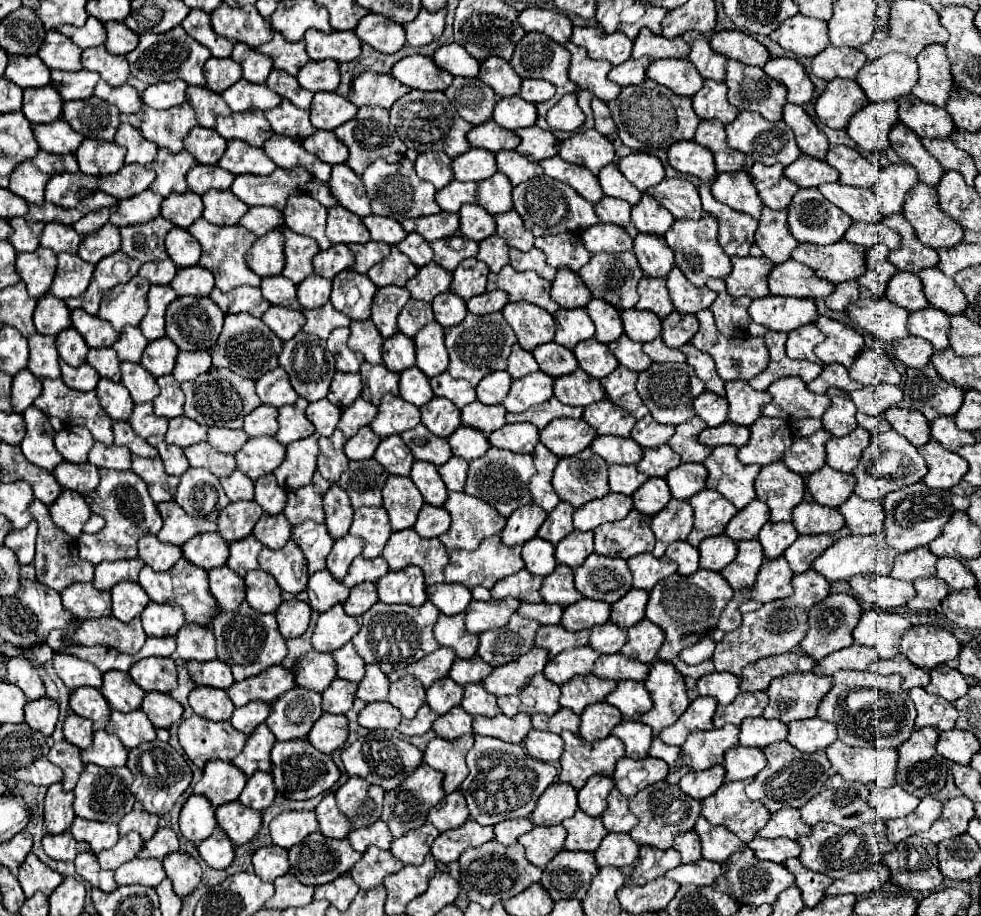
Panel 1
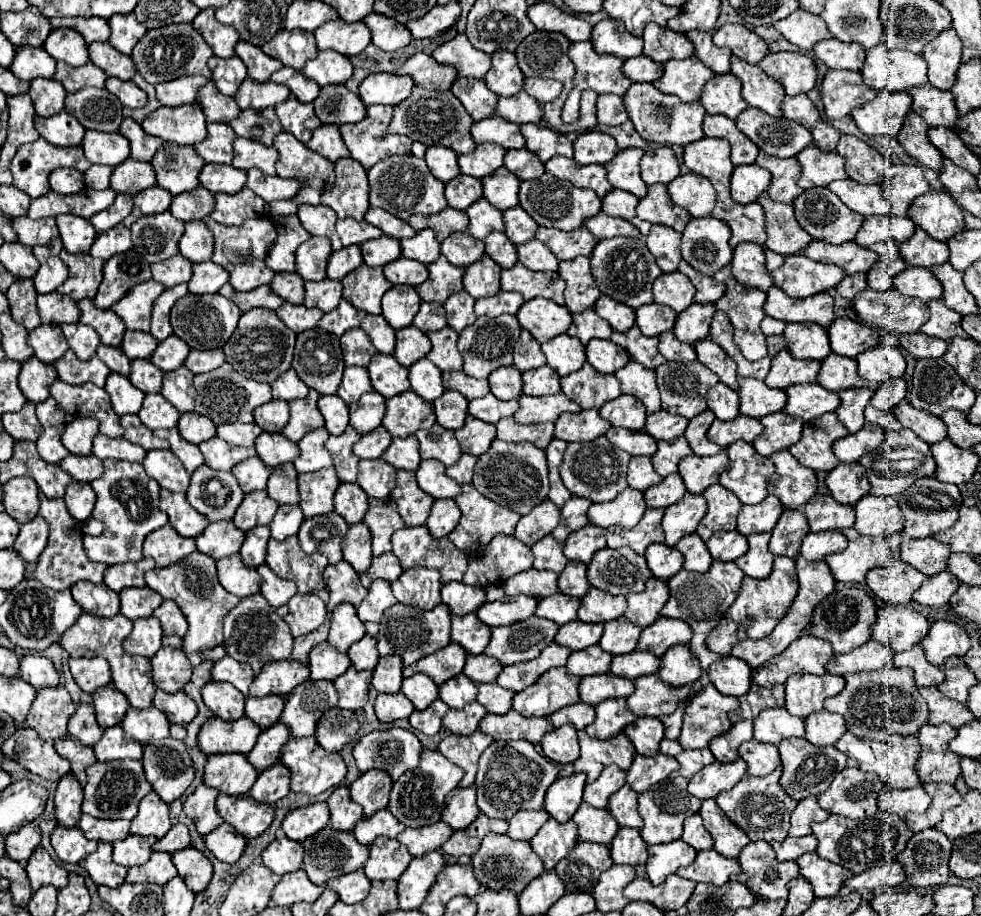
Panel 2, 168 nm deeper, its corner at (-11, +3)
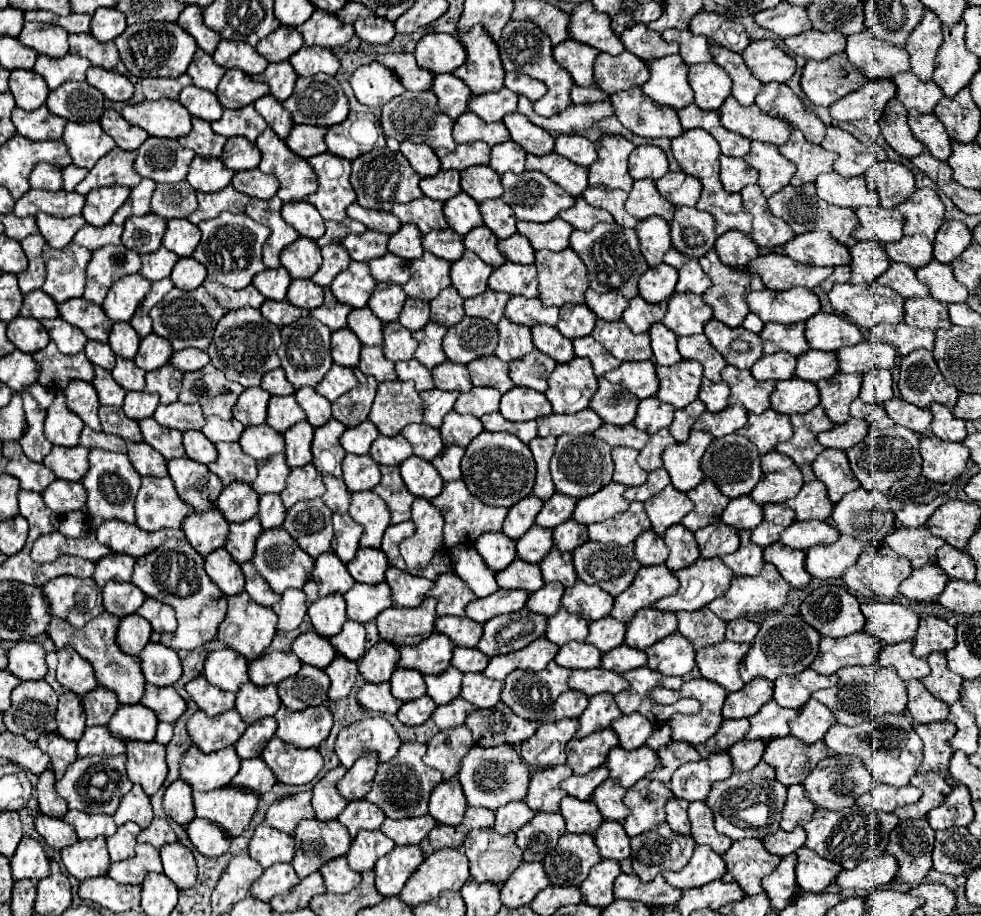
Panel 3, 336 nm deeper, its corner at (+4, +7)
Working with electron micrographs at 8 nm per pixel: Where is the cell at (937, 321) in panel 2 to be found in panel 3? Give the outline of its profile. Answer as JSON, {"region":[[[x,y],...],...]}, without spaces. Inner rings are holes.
{"region":[[[926,296],[926,298],[910,298],[906,300],[906,316],[904,322],[914,328],[952,328],[952,322],[948,318],[946,304],[940,304],[938,300]]]}

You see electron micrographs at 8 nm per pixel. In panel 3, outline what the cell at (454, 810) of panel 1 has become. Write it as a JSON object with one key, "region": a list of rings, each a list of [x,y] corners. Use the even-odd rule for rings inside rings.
{"region":[[[456,776],[442,780],[430,794],[428,814],[436,818],[436,822],[440,824],[458,826],[462,822],[466,808],[468,804],[466,804],[464,792],[460,790],[460,782]]]}

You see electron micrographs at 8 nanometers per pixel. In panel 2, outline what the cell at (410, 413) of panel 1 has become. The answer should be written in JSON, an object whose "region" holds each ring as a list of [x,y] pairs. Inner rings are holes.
{"region":[[[407,390],[387,400],[387,414],[383,418],[383,426],[391,432],[391,436],[403,438],[415,434],[419,428],[431,428],[433,424],[433,404],[419,398],[413,390]]]}

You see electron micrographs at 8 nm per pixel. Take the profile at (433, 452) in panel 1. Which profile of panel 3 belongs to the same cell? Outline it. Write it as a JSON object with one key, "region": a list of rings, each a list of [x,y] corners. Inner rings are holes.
{"region":[[[410,424],[408,428],[402,430],[402,436],[412,444],[414,454],[424,460],[436,458],[436,454],[440,454],[444,448],[440,430],[430,428],[426,424]]]}

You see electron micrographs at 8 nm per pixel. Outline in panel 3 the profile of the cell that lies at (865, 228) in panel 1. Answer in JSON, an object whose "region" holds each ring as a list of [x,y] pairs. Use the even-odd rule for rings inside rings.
{"region":[[[862,206],[856,210],[860,226],[854,230],[856,240],[878,240],[898,242],[904,234],[904,218],[896,208],[882,208],[882,206]]]}

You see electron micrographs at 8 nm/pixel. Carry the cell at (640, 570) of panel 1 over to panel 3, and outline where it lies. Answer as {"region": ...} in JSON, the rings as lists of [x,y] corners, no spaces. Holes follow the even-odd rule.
{"region":[[[644,530],[638,538],[636,538],[636,548],[634,548],[636,560],[642,566],[652,566],[652,564],[664,564],[668,558],[668,548],[662,540],[660,534],[656,534],[654,530]]]}

